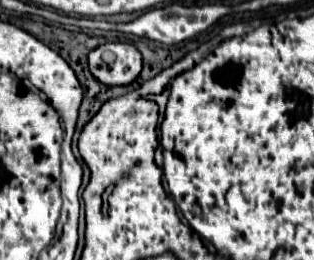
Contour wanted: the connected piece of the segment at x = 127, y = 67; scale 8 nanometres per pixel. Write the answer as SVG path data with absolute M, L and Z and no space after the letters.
M107 43L89 53L91 75L105 85L129 85L141 73L141 53L129 43Z

